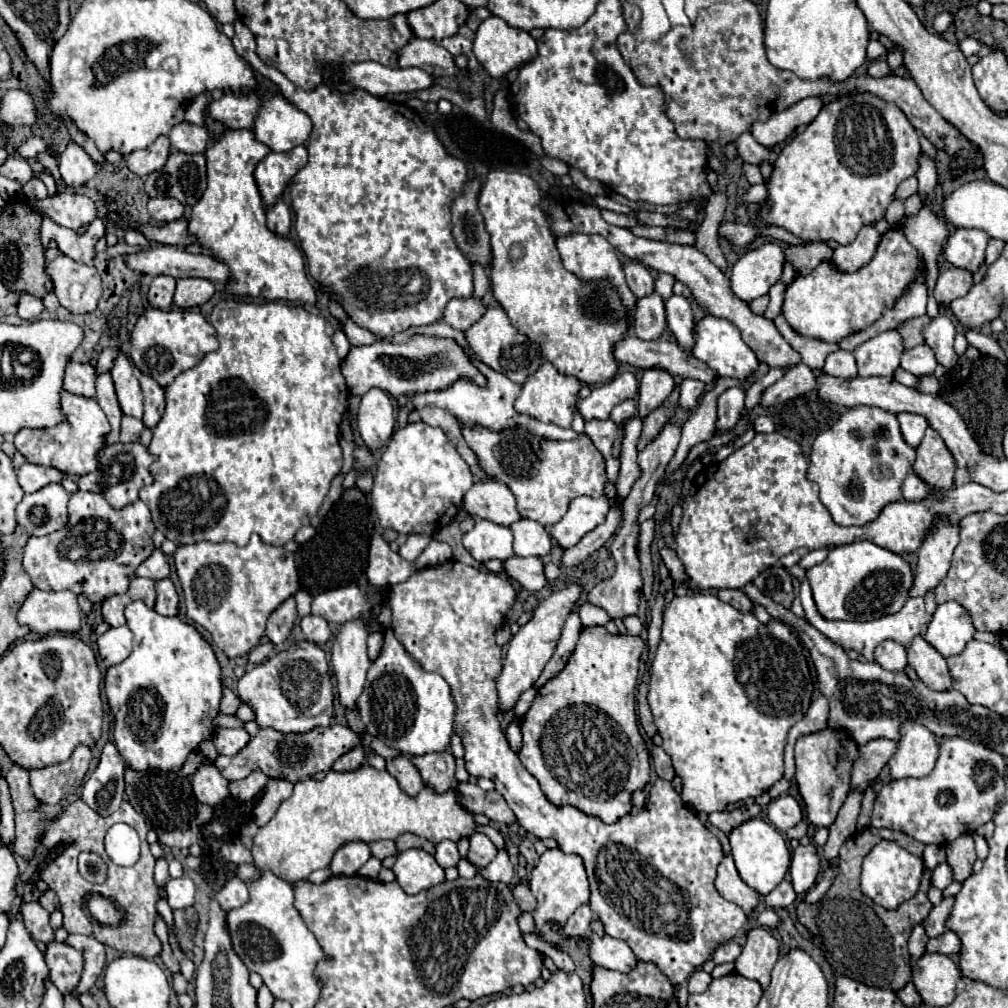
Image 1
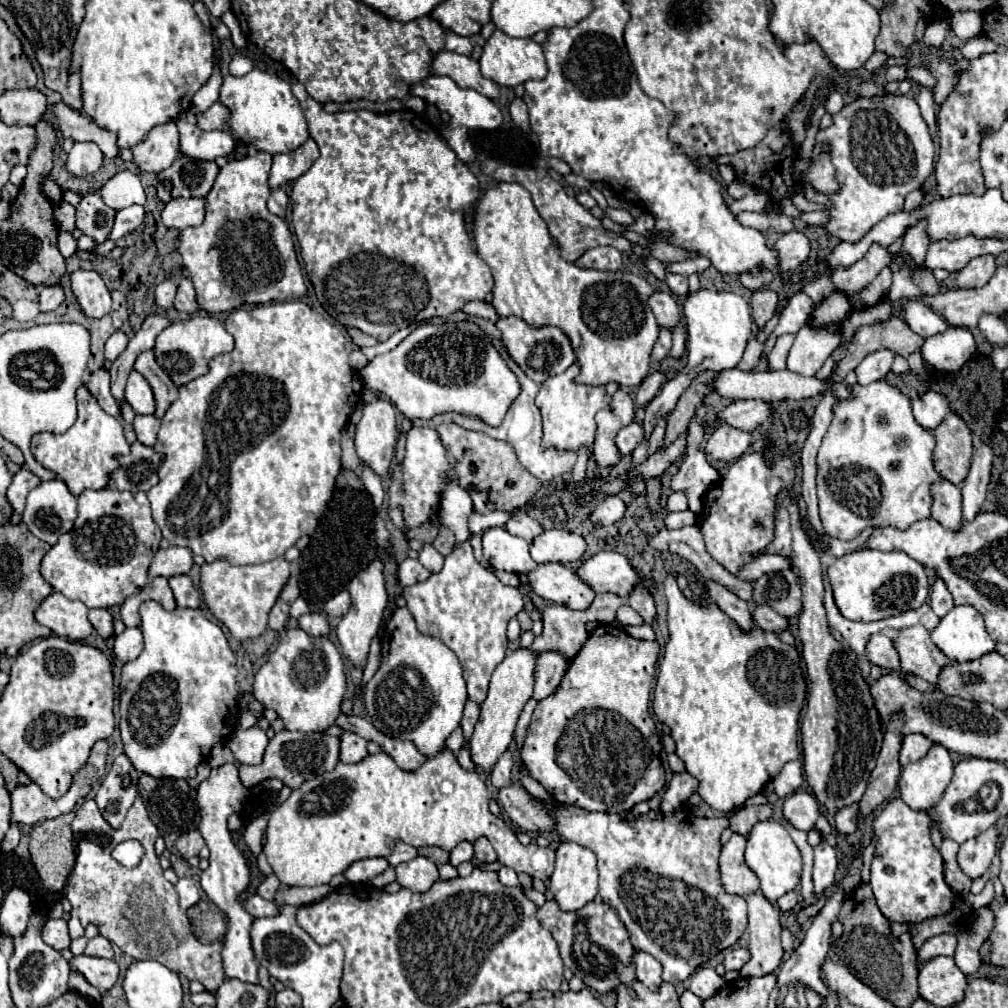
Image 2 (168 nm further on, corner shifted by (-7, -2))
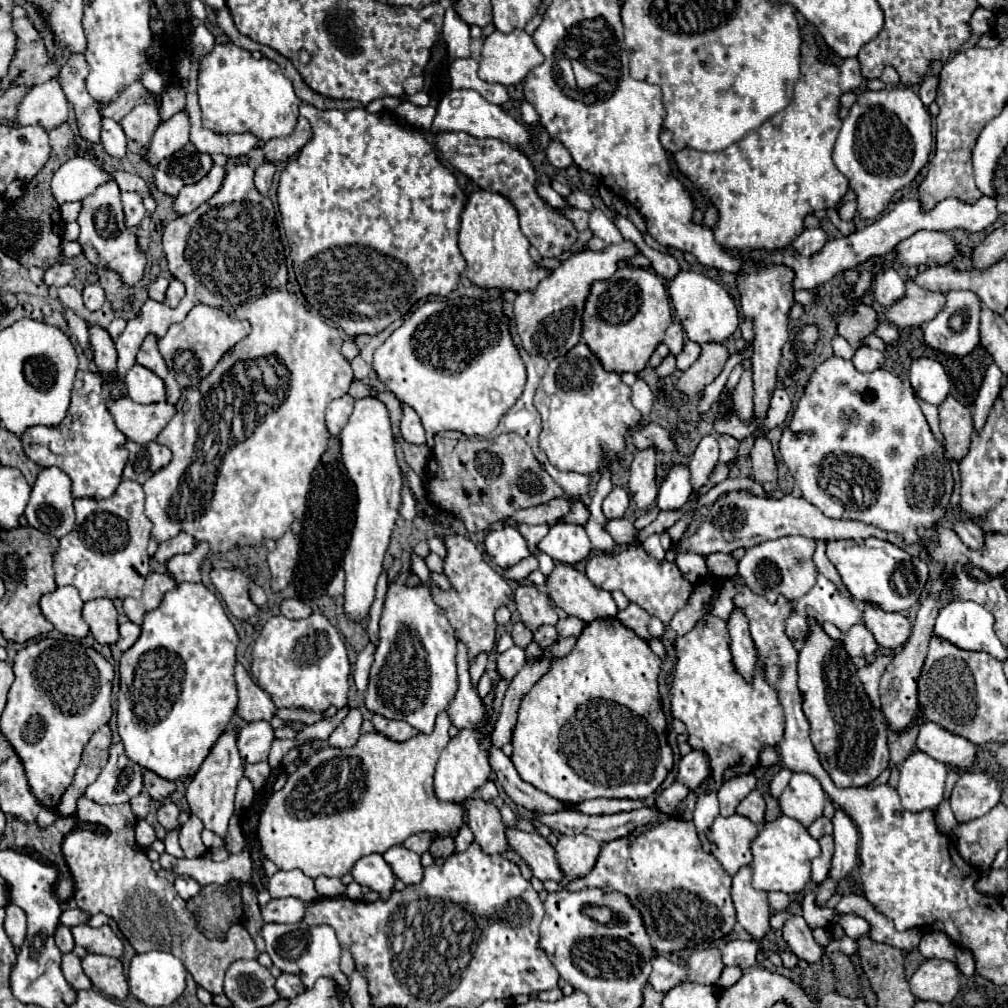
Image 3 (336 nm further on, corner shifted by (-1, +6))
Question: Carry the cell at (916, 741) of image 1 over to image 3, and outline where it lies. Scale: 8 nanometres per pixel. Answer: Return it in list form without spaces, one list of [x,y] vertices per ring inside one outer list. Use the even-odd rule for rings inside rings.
[[[913,752],[901,764],[899,774],[897,792],[905,810],[923,812],[935,810],[941,804],[947,780],[945,764],[925,756],[925,752]]]

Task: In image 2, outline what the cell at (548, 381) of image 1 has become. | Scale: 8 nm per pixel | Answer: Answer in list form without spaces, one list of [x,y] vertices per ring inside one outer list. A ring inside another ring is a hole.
[[[573,364],[563,374],[547,378],[541,384],[541,390],[535,398],[537,408],[541,410],[543,418],[543,444],[545,446],[559,446],[559,448],[579,448],[583,444],[591,446],[593,450],[593,434],[595,434],[595,414],[601,408],[609,406],[611,396],[605,392],[605,386],[581,386],[575,384],[573,378],[577,376],[579,368]]]

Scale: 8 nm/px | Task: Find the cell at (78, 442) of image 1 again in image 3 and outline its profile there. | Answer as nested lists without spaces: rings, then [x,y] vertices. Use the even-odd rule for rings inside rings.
[[[77,372],[71,406],[67,410],[67,416],[55,430],[45,426],[27,428],[21,434],[21,442],[25,456],[29,456],[29,460],[33,460],[37,466],[57,466],[65,474],[69,474],[69,478],[73,480],[75,498],[109,498],[117,490],[129,458],[129,452],[125,448],[127,438],[115,426],[115,420],[107,410],[103,384],[95,372]]]

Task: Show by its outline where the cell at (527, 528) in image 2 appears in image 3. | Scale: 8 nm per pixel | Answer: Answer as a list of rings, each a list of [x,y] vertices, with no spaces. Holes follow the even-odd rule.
[[[521,524],[521,526],[517,526],[517,528],[519,528],[519,532],[523,534],[523,538],[527,540],[527,546],[529,546],[529,550],[531,550],[531,552],[535,552],[535,554],[539,554],[539,550],[537,550],[537,544],[541,542],[541,538],[545,538],[545,534],[549,532],[549,526],[547,526],[547,524],[539,524],[539,526]]]

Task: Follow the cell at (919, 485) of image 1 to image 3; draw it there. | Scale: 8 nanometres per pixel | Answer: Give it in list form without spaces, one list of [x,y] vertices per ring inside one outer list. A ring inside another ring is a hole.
[[[955,518],[955,532],[959,534],[959,538],[961,538],[969,548],[983,548],[983,544],[985,544],[985,534],[983,534],[983,530],[981,530],[975,522],[971,522],[971,520],[959,522],[959,520]]]

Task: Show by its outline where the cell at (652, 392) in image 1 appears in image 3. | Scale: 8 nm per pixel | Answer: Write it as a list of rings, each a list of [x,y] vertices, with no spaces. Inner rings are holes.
[[[641,450],[635,454],[629,470],[629,492],[637,510],[655,506],[659,486],[655,482],[655,450]]]

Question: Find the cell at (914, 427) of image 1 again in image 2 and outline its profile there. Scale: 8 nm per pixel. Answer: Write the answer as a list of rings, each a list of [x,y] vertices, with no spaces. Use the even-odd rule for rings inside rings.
[[[929,390],[927,394],[923,394],[917,402],[911,404],[913,406],[913,416],[917,420],[917,424],[925,430],[935,430],[947,416],[949,406],[945,396],[941,396],[939,392]]]

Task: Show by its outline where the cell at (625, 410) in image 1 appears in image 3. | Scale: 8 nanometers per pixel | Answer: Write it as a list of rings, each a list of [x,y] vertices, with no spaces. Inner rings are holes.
[[[691,340],[685,344],[683,352],[677,356],[677,368],[679,370],[687,370],[701,354],[701,344],[693,344]]]

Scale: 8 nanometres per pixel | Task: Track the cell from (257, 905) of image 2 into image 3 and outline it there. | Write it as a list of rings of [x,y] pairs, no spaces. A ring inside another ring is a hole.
[[[279,898],[271,900],[267,906],[261,908],[265,922],[283,922],[283,924],[295,924],[305,918],[307,902],[299,898]]]

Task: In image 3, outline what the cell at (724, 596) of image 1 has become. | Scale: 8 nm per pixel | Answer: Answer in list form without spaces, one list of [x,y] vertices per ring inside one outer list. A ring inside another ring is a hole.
[[[793,612],[787,618],[787,634],[791,640],[805,640],[805,632],[809,632],[809,624],[805,616],[799,616],[797,612]]]

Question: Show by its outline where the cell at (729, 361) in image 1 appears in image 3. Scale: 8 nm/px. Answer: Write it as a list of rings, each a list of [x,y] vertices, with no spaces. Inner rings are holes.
[[[681,270],[669,282],[669,296],[675,306],[675,314],[679,314],[681,324],[683,324],[689,340],[693,340],[693,342],[699,342],[699,344],[725,342],[739,326],[737,302],[727,294],[725,288],[721,288],[717,282],[713,282],[705,274],[699,274],[693,270]]]

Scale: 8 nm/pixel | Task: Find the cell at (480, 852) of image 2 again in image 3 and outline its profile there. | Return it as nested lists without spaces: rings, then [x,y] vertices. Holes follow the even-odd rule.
[[[473,796],[467,802],[467,824],[475,834],[475,842],[481,844],[483,852],[495,854],[513,850],[505,836],[505,824],[501,814],[493,802],[483,800],[481,796]]]

